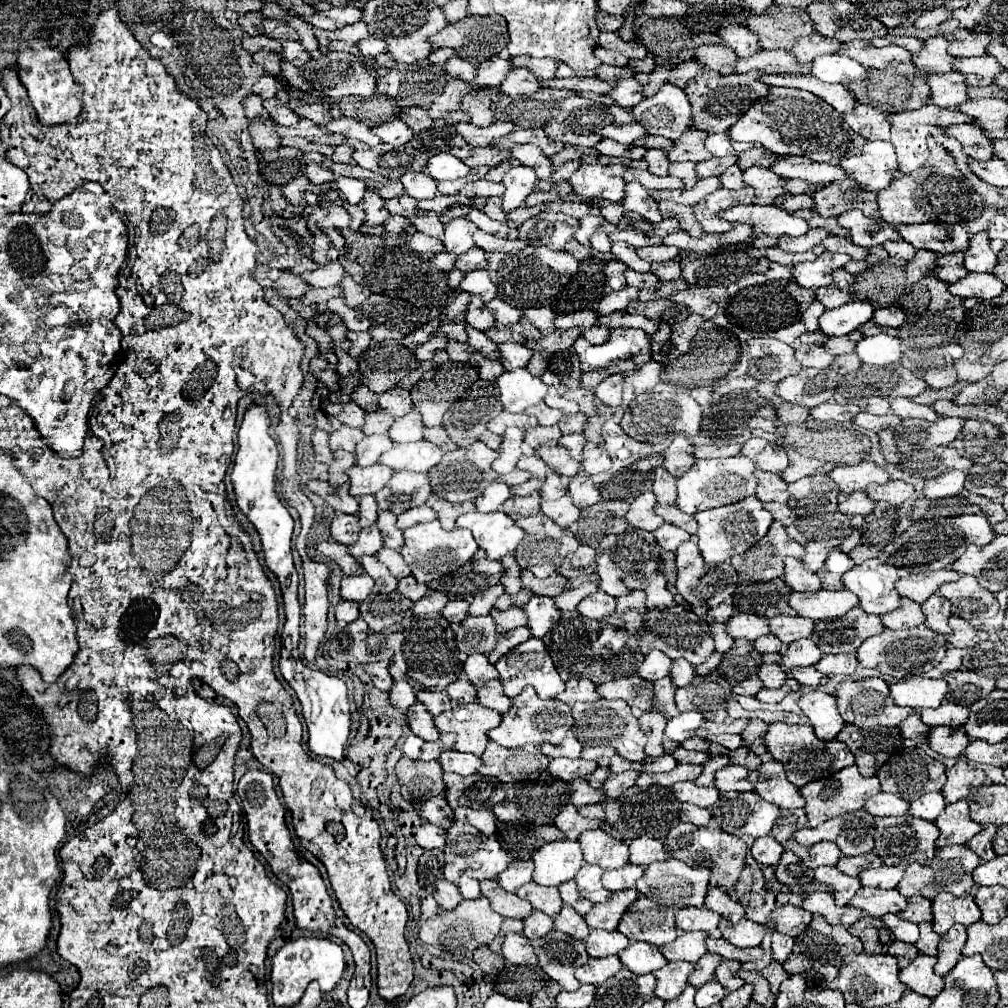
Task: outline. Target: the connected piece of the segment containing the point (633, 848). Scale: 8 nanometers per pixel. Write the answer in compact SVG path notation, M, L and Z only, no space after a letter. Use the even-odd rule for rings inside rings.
M638 836L630 842L630 862L648 866L652 862L666 860L666 852L660 840L650 838L650 836Z

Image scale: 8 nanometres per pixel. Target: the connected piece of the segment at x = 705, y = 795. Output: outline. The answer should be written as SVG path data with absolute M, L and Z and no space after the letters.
M676 782L672 786L674 790L674 796L680 800L680 802L690 802L690 804L696 804L700 808L708 808L712 806L718 796L720 796L720 790L714 788L714 786L696 786L694 782Z

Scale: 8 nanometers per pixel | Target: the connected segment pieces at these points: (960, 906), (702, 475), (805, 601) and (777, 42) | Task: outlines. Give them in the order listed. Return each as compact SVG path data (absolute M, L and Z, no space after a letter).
M940 892L932 900L932 912L934 912L934 930L938 934L946 934L954 924L970 926L980 920L982 912L976 906L974 898L968 894L964 898L956 898L948 892Z
M734 456L734 458L716 458L716 460L696 460L696 464L678 478L678 498L676 504L682 512L696 514L710 508L720 508L726 504L740 502L748 496L756 494L758 480L754 476L756 462L748 456Z
M818 590L818 592L792 592L792 608L812 620L834 620L860 604L858 596L850 590Z
M798 2L798 8L774 6L764 16L752 16L746 26L760 36L762 48L790 50L802 36L810 36L816 32L806 12L808 4L810 2Z

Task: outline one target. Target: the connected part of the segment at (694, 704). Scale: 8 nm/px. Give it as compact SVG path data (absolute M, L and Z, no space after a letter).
M712 672L708 676L696 676L688 686L676 690L676 704L686 710L698 710L704 714L706 720L712 722L726 722L728 712L726 704L732 696L732 684L720 676L718 672Z

